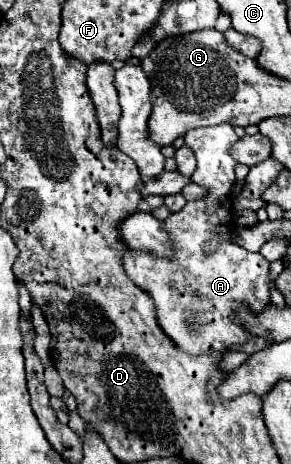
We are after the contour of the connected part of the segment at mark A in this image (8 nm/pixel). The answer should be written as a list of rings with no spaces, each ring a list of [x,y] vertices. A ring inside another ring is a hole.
[[[231,124],[195,128],[185,134],[185,146],[189,146],[197,158],[197,170],[193,172],[191,180],[207,190],[207,198],[187,202],[187,206],[183,206],[183,210],[173,212],[163,222],[163,230],[169,234],[169,248],[173,250],[171,258],[157,256],[149,250],[135,250],[135,248],[127,248],[125,256],[123,256],[123,268],[125,268],[127,276],[131,278],[131,282],[135,282],[135,286],[139,286],[141,290],[147,290],[147,294],[151,294],[151,298],[155,302],[155,312],[159,314],[159,326],[163,326],[163,332],[173,338],[175,346],[187,350],[187,354],[207,354],[207,350],[227,352],[235,346],[247,344],[251,338],[251,332],[245,330],[245,326],[237,318],[239,306],[243,304],[249,312],[263,312],[271,302],[269,262],[261,260],[261,254],[243,250],[241,246],[235,246],[229,240],[229,234],[235,228],[233,198],[229,198],[229,196],[231,196],[231,190],[235,184],[233,168],[237,164],[231,158],[229,148],[237,142],[237,138],[239,136],[235,134],[235,128]],[[217,236],[221,238],[221,244],[215,250],[205,252],[205,244]]]

